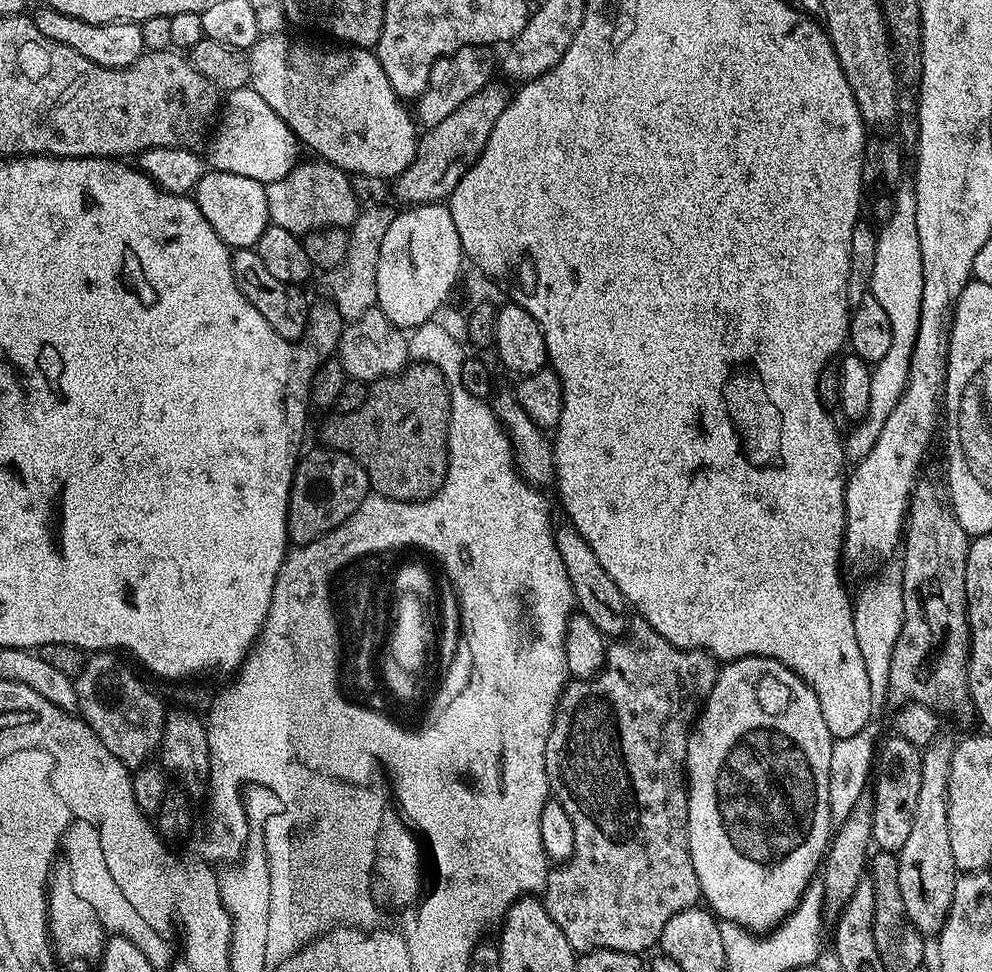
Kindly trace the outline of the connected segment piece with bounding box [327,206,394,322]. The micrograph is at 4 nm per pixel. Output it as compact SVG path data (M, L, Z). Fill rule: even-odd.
M374 206L357 211L356 220L348 228L348 249L344 263L331 269L328 280L327 299L336 307L340 320L351 322L362 318L376 303L376 267L378 266L378 250L382 250L382 237L390 230L393 209Z

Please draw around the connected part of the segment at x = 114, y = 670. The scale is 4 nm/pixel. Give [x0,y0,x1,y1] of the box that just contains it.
[74,651,166,769]

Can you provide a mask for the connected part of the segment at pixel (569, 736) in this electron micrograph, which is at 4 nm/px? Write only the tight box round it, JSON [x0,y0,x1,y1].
[542,618,718,954]

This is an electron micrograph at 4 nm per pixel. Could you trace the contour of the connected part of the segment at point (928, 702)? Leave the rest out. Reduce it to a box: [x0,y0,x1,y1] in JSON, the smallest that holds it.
[888,479,973,720]

